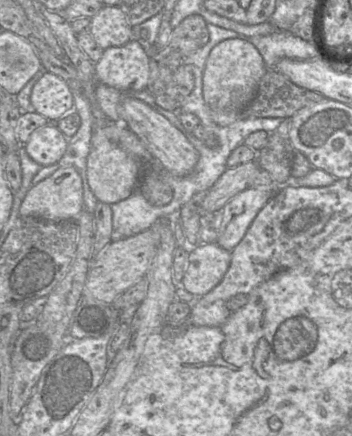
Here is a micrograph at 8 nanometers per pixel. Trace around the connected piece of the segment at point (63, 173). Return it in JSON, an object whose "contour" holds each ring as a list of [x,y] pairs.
{"contour":[[[62,167],[32,186],[19,209],[21,216],[75,221],[84,209],[83,183],[74,167]]]}

